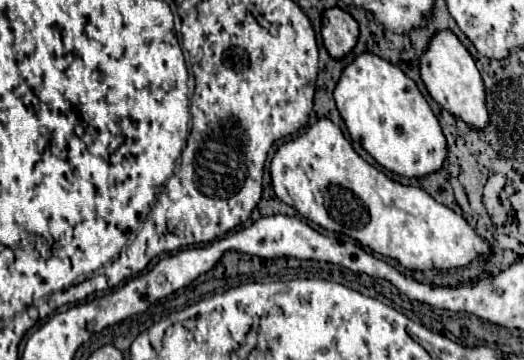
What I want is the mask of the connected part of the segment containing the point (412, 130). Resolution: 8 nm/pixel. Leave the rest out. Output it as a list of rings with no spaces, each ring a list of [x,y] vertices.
[[[368,52],[358,56],[344,68],[334,98],[350,138],[358,142],[384,170],[404,178],[422,178],[444,166],[448,150],[440,122],[418,86],[394,64]]]

